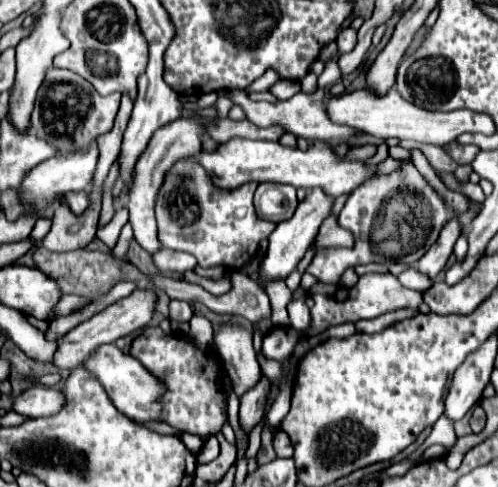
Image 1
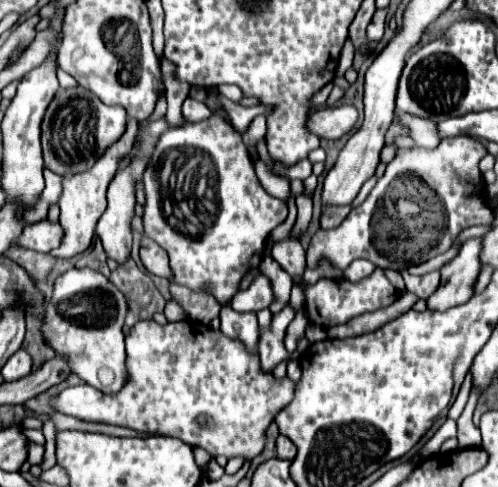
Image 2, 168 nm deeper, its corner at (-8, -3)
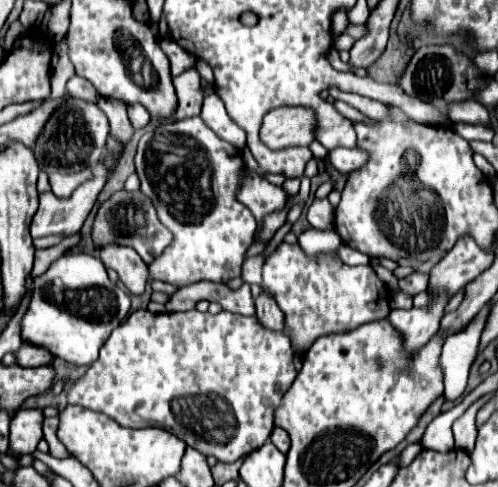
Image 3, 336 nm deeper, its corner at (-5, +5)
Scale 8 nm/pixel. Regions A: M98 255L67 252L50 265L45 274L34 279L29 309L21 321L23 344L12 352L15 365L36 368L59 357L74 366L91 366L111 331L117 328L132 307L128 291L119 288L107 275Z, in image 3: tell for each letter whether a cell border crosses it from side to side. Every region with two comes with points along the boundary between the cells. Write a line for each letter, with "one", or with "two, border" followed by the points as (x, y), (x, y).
A: two, border (24, 342), (27, 341), (41, 345), (54, 356)

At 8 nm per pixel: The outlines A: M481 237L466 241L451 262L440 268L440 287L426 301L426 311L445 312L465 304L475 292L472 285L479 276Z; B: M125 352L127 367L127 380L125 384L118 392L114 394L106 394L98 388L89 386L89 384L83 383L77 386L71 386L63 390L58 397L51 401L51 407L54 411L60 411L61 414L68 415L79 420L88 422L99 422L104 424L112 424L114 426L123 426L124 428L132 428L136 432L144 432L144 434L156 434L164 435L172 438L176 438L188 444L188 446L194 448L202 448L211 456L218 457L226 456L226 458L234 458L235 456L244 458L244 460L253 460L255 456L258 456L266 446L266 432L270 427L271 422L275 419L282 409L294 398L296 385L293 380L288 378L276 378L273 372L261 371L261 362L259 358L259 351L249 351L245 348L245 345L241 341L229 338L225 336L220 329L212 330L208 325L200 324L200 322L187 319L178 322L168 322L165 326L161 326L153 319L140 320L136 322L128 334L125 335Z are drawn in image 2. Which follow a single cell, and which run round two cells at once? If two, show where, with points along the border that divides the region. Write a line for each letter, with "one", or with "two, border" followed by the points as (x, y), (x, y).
A: one
B: one

